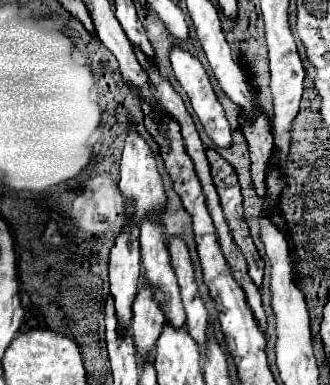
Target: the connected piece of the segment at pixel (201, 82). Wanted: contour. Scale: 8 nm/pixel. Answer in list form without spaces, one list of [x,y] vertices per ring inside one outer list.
[[[173,47],[173,49],[171,49],[171,65],[173,65],[173,71],[175,71],[177,81],[181,83],[181,87],[185,89],[185,93],[187,93],[187,97],[189,97],[189,101],[191,101],[193,111],[195,111],[197,117],[199,117],[199,121],[201,121],[205,133],[213,139],[213,143],[215,143],[217,147],[229,149],[231,143],[233,143],[233,139],[231,139],[231,129],[229,129],[229,121],[227,121],[227,117],[225,117],[225,111],[223,111],[221,103],[217,101],[217,95],[215,95],[215,91],[213,91],[213,87],[211,87],[211,83],[209,83],[209,77],[207,77],[207,73],[205,73],[203,65],[201,65],[191,53],[187,53],[187,51],[179,49],[179,47]]]

